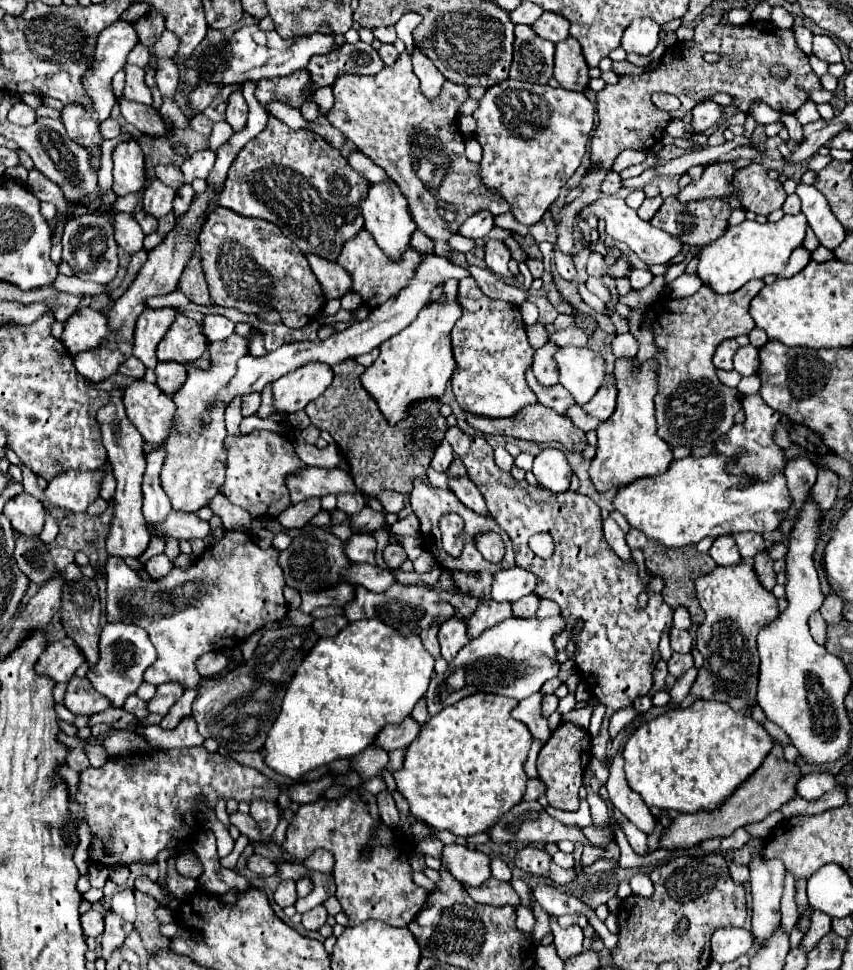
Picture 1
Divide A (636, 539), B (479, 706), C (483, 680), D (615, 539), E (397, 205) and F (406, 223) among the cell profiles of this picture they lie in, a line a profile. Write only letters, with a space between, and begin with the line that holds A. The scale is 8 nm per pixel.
A
B
C
D
E F

